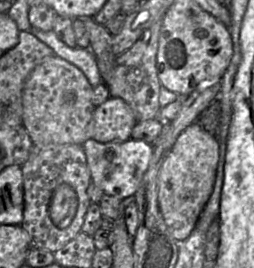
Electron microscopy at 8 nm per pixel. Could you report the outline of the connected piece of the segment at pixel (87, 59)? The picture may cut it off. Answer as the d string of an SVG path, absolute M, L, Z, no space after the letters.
M31 27L30 33L49 46L56 55L79 68L92 87L95 88L103 82L96 58L89 48L71 48L53 30L44 32Z

